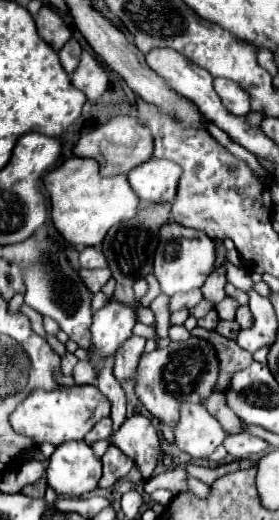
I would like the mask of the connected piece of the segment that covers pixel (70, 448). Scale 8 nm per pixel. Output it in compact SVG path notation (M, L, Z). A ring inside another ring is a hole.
M83 439L59 445L47 465L47 481L57 495L81 497L97 487L101 475L101 459Z

